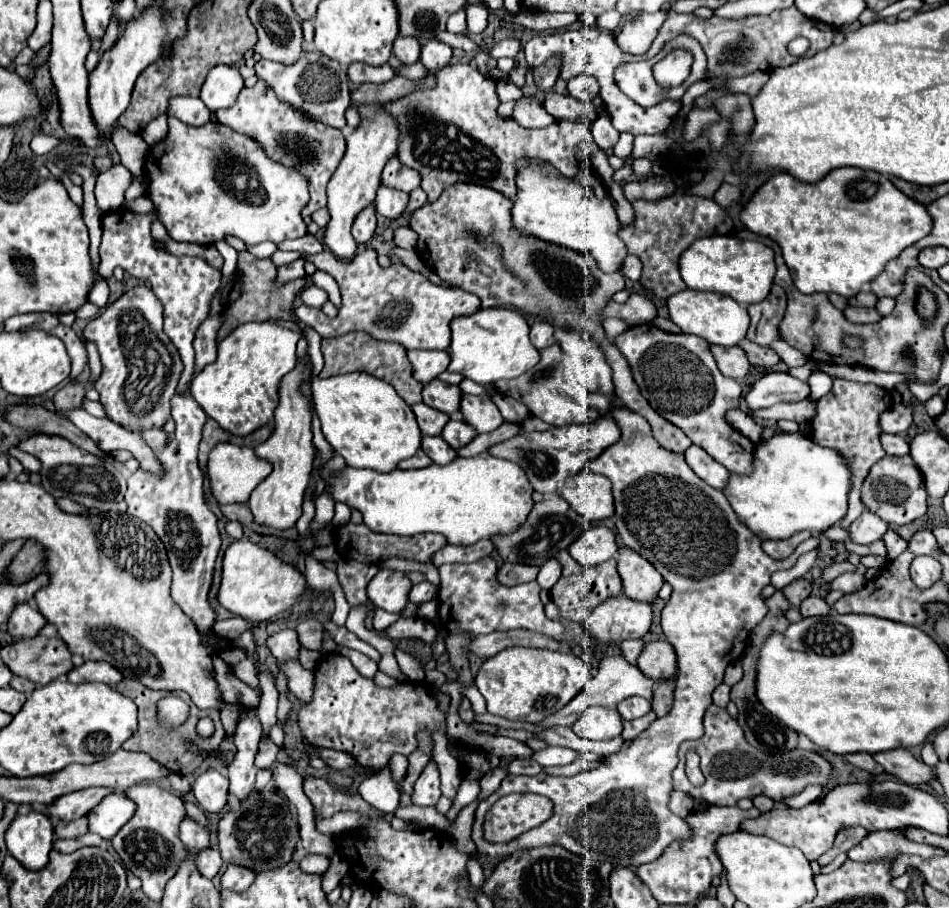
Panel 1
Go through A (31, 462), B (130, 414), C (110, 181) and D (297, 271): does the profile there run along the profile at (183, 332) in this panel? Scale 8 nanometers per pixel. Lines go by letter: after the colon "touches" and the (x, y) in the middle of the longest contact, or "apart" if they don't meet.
A: apart
B: touches (168, 337)
C: touches (114, 209)
D: apart

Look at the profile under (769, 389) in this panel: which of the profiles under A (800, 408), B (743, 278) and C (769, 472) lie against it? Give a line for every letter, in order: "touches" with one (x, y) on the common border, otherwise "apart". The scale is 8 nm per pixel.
A: touches (780, 402)
B: apart
C: apart

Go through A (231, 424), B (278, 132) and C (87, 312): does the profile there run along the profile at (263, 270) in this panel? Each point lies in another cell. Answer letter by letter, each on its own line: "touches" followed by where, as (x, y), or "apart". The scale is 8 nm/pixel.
A: touches (247, 322)
B: apart
C: apart

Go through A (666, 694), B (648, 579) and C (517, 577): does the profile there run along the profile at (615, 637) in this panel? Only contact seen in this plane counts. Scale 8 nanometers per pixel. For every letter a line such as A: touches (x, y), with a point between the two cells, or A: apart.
A: apart
B: touches (634, 599)
C: apart

